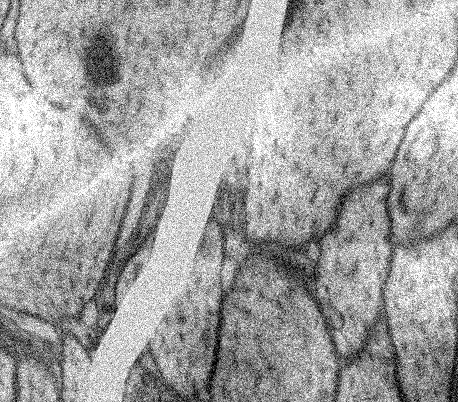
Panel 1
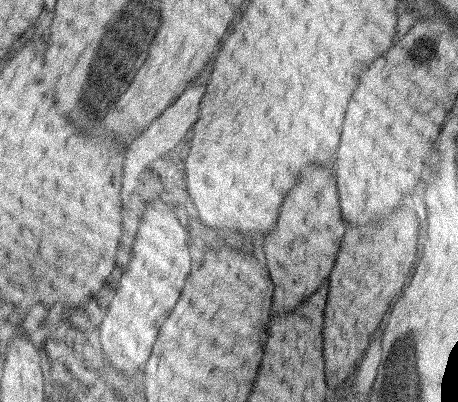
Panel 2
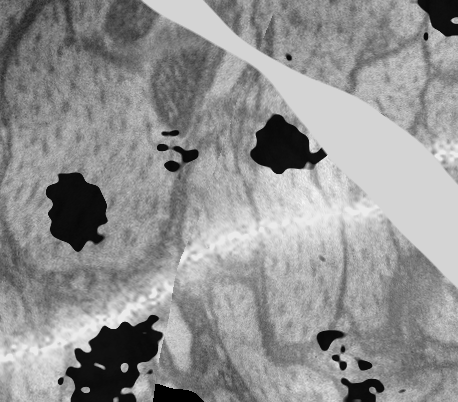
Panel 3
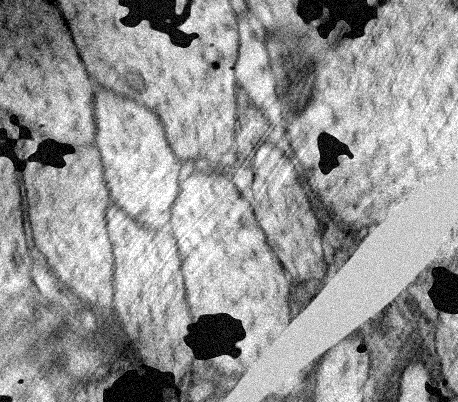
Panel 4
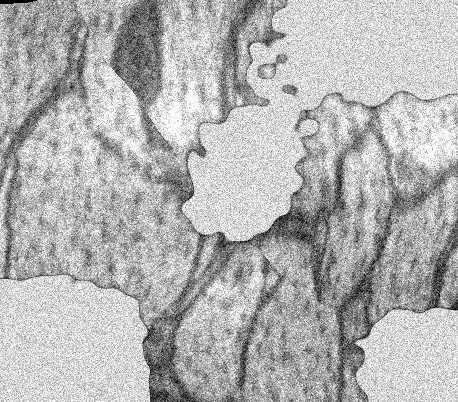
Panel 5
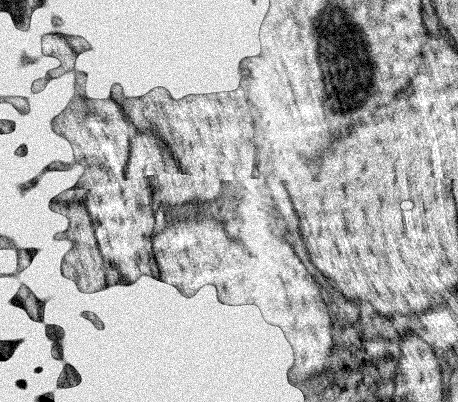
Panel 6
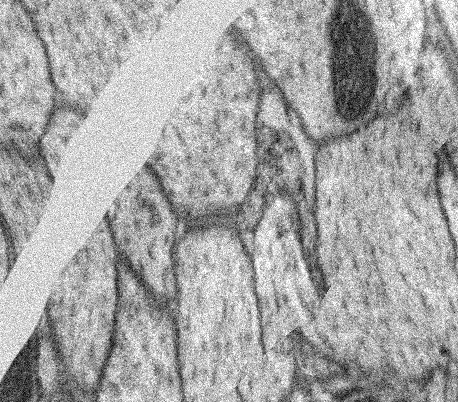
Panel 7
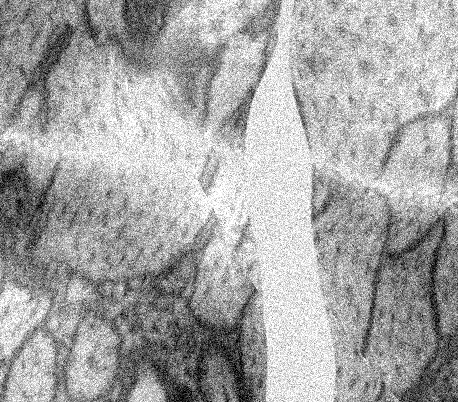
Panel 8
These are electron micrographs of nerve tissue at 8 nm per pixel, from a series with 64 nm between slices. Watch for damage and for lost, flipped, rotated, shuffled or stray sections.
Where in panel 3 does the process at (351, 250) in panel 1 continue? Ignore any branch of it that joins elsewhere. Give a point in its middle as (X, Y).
(388, 100)

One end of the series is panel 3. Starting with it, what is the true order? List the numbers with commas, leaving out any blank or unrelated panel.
3, 4, 8, 2, 7, 6, 5, 1

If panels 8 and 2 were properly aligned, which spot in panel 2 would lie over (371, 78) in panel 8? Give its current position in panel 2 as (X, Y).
(269, 113)

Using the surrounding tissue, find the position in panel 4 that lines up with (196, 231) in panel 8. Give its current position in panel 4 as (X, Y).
(321, 203)

